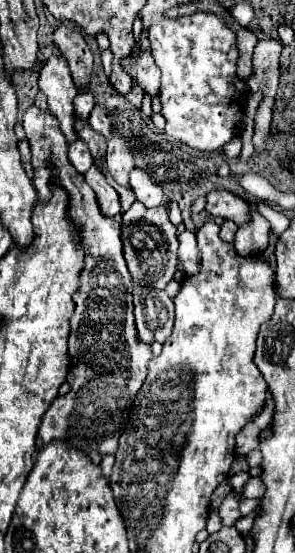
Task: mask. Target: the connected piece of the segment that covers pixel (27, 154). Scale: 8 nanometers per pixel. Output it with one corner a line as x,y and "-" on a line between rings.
23,140
19,142
19,150
21,150
21,162
29,178
33,180
33,167
31,166
31,148
29,148
29,142

